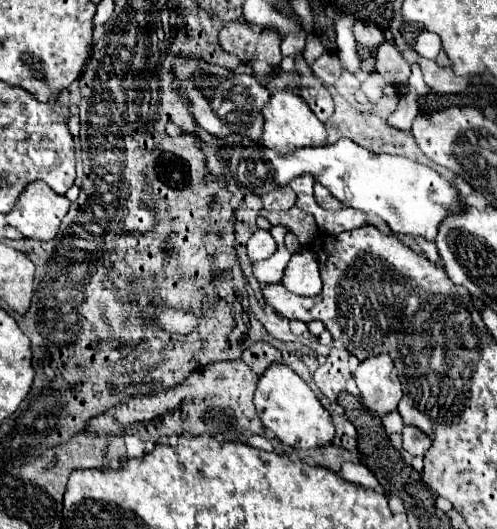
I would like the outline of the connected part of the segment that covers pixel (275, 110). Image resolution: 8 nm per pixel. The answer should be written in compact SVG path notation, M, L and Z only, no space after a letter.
M274 92L270 100L262 108L264 116L264 134L262 144L276 152L288 152L298 146L322 146L326 144L326 128L314 116L314 112L306 106L306 102L298 94L290 92Z

